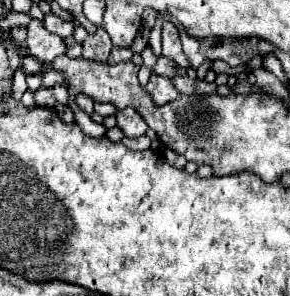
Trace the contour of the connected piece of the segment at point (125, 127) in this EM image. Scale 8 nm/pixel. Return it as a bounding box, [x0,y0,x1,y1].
[115,108,147,138]

